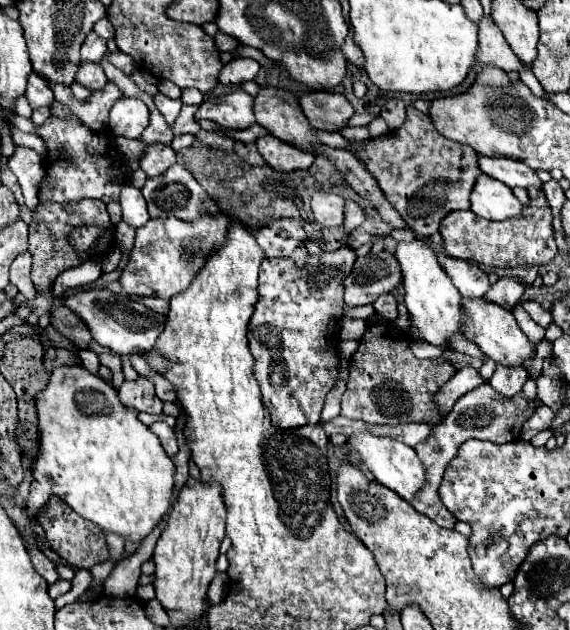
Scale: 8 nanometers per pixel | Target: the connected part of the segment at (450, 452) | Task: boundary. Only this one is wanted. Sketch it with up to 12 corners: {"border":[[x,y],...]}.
{"border":[[488,383],[462,395],[414,449],[426,485],[412,507],[444,529],[456,517],[438,485],[468,439],[508,443],[540,401],[498,397]]}

